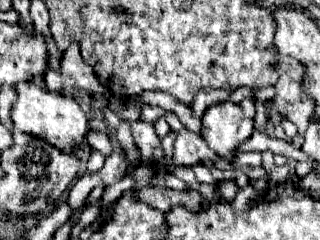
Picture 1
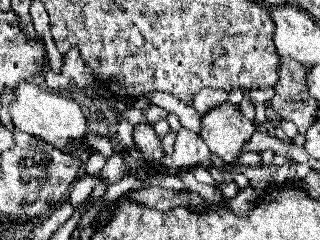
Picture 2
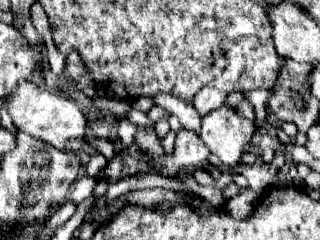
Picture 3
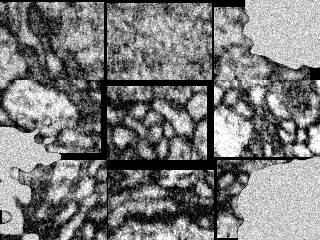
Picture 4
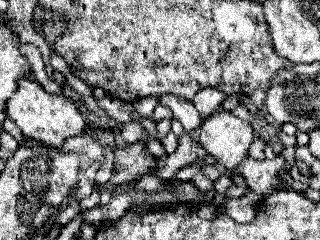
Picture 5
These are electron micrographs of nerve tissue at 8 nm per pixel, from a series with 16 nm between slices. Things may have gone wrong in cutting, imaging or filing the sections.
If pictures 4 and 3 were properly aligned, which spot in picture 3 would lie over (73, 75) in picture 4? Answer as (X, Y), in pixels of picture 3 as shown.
(76, 73)

